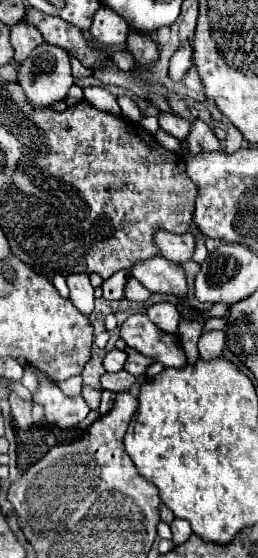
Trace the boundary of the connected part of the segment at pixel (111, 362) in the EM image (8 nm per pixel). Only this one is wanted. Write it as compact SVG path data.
M110 350L106 352L104 360L102 360L102 366L106 368L106 372L118 372L124 368L124 362L126 362L126 352L124 350Z

